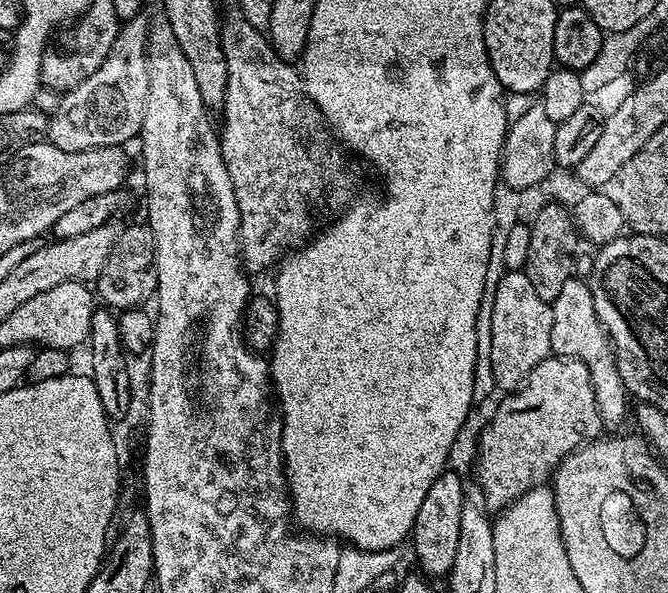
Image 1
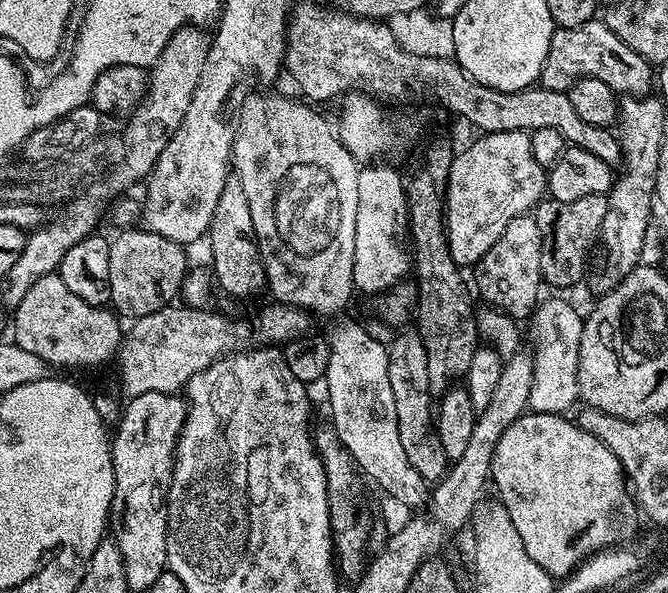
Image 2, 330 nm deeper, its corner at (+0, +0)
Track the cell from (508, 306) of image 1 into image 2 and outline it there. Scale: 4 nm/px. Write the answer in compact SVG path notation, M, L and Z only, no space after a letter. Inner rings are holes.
M541 299L537 303L528 324L528 336L532 339L530 353L533 360L532 389L528 408L533 412L564 414L580 394L578 378L578 346L582 340L584 317L580 316L567 299Z

